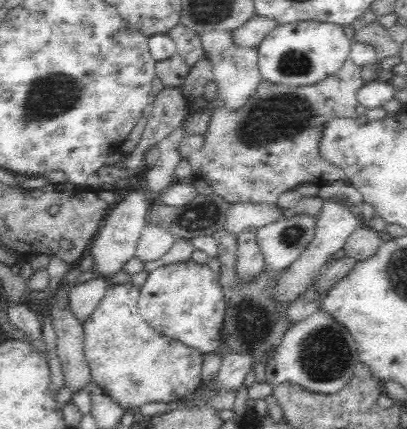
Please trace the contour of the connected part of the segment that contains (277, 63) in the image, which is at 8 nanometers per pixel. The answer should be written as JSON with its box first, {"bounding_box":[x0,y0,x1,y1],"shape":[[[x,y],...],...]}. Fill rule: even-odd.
{"bounding_box":[257,21,353,87],"shape":[[[302,21],[276,25],[257,45],[257,64],[264,81],[286,87],[304,87],[322,83],[340,71],[349,58],[353,40],[336,23]]]}

